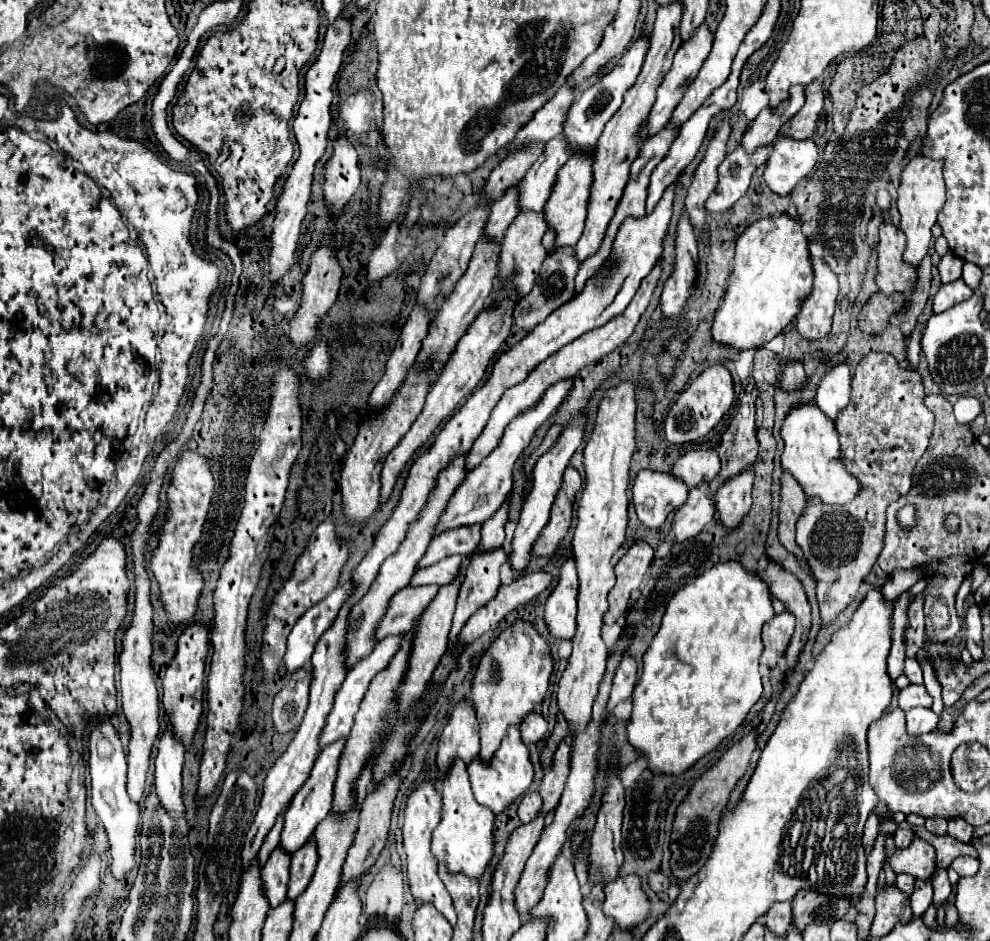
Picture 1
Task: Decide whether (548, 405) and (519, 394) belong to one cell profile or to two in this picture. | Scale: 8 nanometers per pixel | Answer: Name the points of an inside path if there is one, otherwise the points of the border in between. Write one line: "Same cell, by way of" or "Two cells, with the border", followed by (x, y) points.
Two cells, with the border (480, 464), (498, 446), (506, 427), (518, 413), (524, 412), (532, 407), (532, 405), (535, 405), (548, 387), (555, 385), (558, 381), (575, 376)

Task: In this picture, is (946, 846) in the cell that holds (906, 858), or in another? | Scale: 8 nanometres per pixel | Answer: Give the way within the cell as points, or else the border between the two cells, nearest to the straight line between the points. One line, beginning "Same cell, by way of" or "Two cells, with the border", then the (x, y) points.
Two cells, with the border (917, 836), (930, 843), (936, 850), (937, 868)

